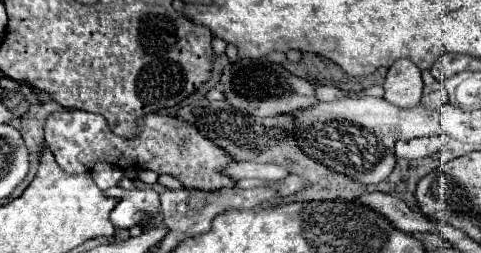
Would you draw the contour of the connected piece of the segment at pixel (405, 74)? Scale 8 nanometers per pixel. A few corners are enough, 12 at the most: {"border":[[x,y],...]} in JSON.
{"border":[[410,59],[388,69],[384,99],[400,109],[422,99],[420,69]]}

